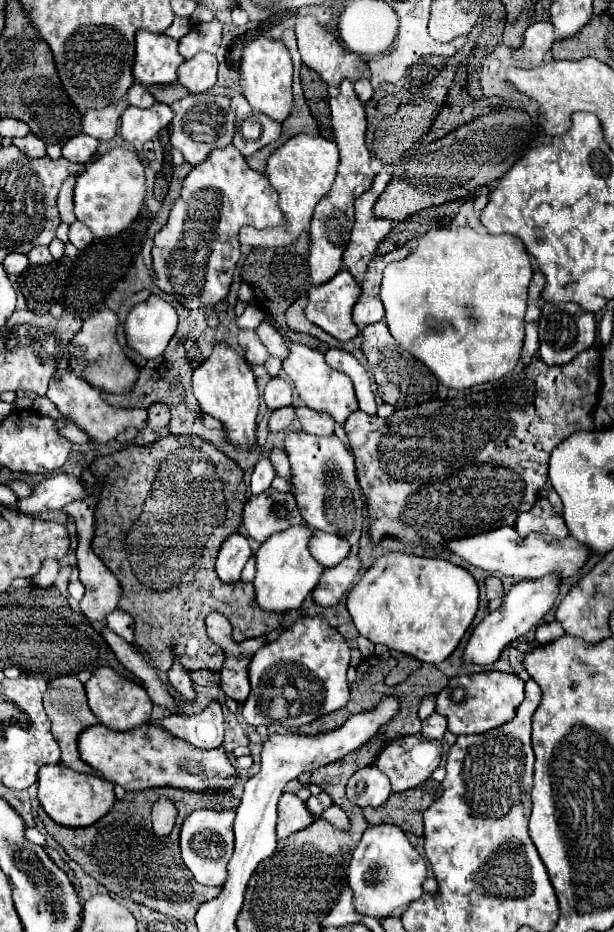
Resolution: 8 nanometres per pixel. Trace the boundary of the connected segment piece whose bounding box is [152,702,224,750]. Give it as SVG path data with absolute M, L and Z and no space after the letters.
M210 702L204 712L194 716L168 716L164 720L152 720L152 724L160 724L166 730L170 728L172 734L204 750L218 748L222 744L224 740L222 722L224 722L222 708L218 702Z

